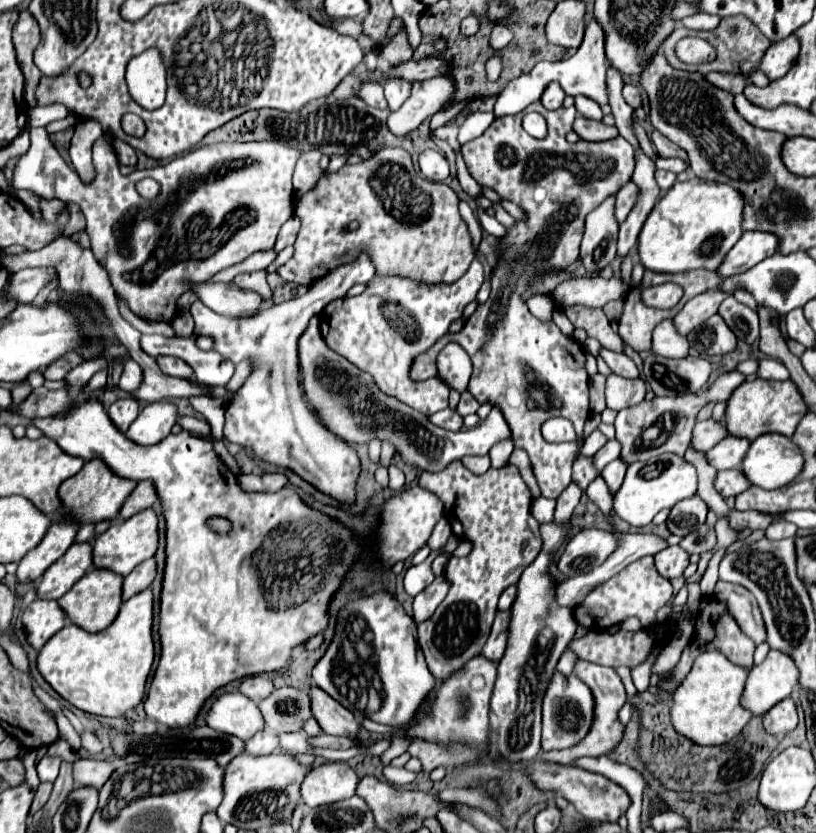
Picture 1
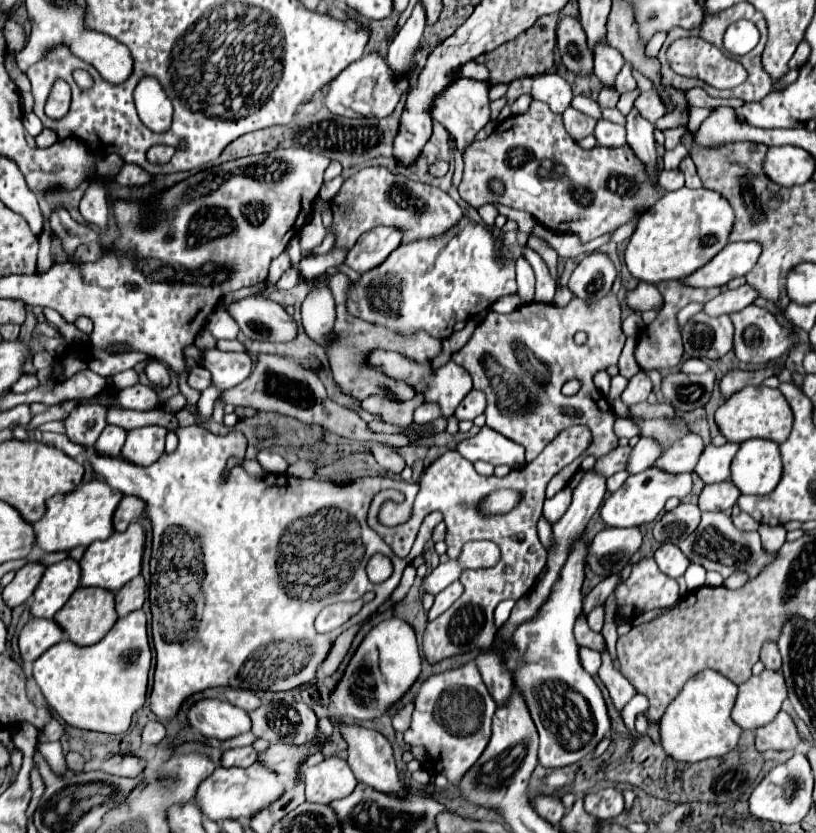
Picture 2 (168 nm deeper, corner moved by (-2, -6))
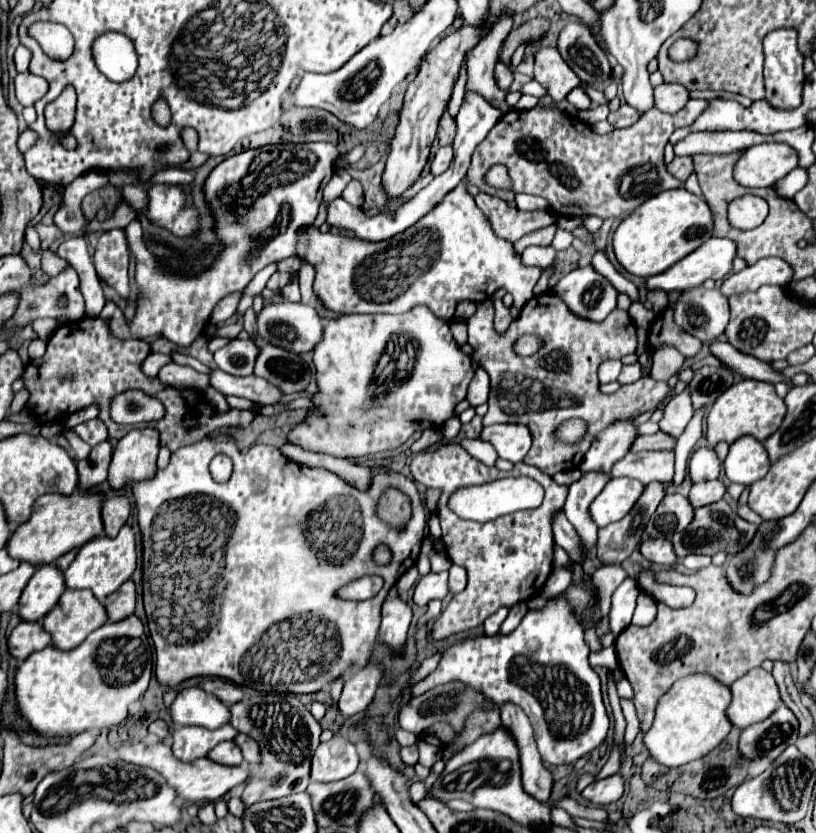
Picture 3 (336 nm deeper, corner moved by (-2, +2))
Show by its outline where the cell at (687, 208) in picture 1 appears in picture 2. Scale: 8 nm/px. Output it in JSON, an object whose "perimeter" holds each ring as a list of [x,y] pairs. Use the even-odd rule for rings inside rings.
{"perimeter":[[[681,187],[665,193],[649,213],[639,219],[625,249],[625,265],[635,279],[653,285],[669,279],[685,279],[707,265],[729,243],[731,225],[735,225],[731,205],[711,189]]]}

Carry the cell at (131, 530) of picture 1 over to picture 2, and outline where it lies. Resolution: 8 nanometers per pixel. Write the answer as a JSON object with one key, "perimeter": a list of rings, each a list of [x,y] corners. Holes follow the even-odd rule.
{"perimeter":[[[135,521],[123,533],[115,531],[109,539],[95,541],[87,547],[83,559],[79,561],[81,585],[83,587],[103,587],[109,591],[121,589],[125,583],[129,583],[133,577],[141,573],[143,553],[145,553],[145,527]]]}

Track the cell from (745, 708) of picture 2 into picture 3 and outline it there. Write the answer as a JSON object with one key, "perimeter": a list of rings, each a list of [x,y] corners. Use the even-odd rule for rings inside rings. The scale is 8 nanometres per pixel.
{"perimeter":[[[757,667],[731,685],[727,717],[733,727],[745,729],[767,719],[777,709],[779,701],[779,689],[773,675]]]}

